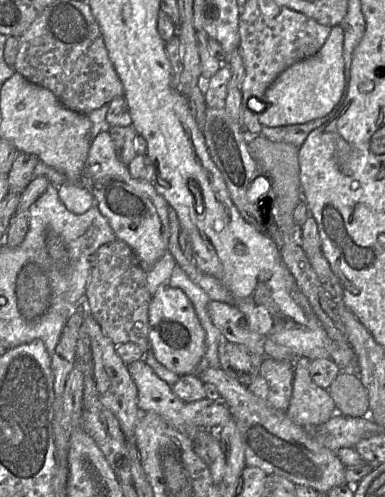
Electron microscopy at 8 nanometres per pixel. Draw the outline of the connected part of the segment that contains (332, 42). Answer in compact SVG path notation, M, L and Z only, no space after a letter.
M339 25L331 27L328 38L315 55L294 63L274 80L264 93L266 110L259 115L260 124L267 127L305 124L336 110L344 96L343 40L343 29Z

